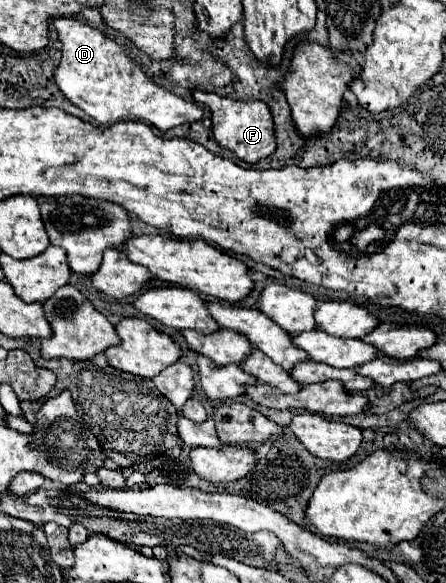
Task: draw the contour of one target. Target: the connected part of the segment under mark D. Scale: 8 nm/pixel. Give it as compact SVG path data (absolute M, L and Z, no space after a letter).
M59 17L53 21L59 41L63 43L63 59L55 71L55 83L63 95L93 117L99 125L109 125L125 119L145 121L159 131L169 131L183 123L193 123L203 117L203 107L167 91L153 83L141 67L125 53L125 49L113 39L105 37L99 29L93 29L77 19Z

